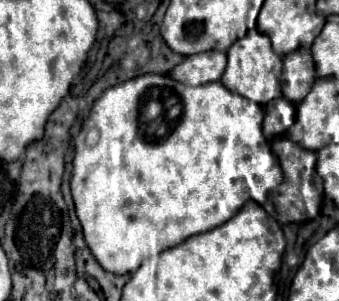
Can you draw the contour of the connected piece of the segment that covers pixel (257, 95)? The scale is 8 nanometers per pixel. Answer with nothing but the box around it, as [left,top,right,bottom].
[222,30,282,104]

